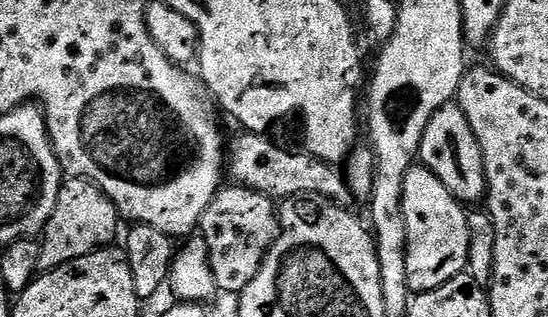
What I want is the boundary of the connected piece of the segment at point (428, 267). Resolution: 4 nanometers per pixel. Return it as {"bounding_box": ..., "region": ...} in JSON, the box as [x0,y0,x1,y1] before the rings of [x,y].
{"bounding_box":[403,165,469,292],"region":[[[415,165],[403,181],[403,217],[407,225],[407,285],[410,292],[439,289],[469,265],[469,217],[466,208],[423,165]]]}

